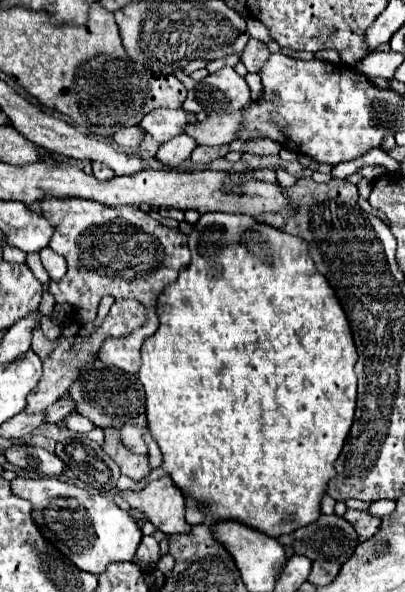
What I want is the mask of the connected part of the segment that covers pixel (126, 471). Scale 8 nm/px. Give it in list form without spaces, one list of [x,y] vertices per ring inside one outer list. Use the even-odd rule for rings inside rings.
[[[104,430],[106,442],[104,442],[104,452],[118,464],[120,472],[124,476],[130,476],[132,480],[142,480],[152,468],[148,466],[148,456],[138,456],[132,454],[122,442],[116,430]]]

